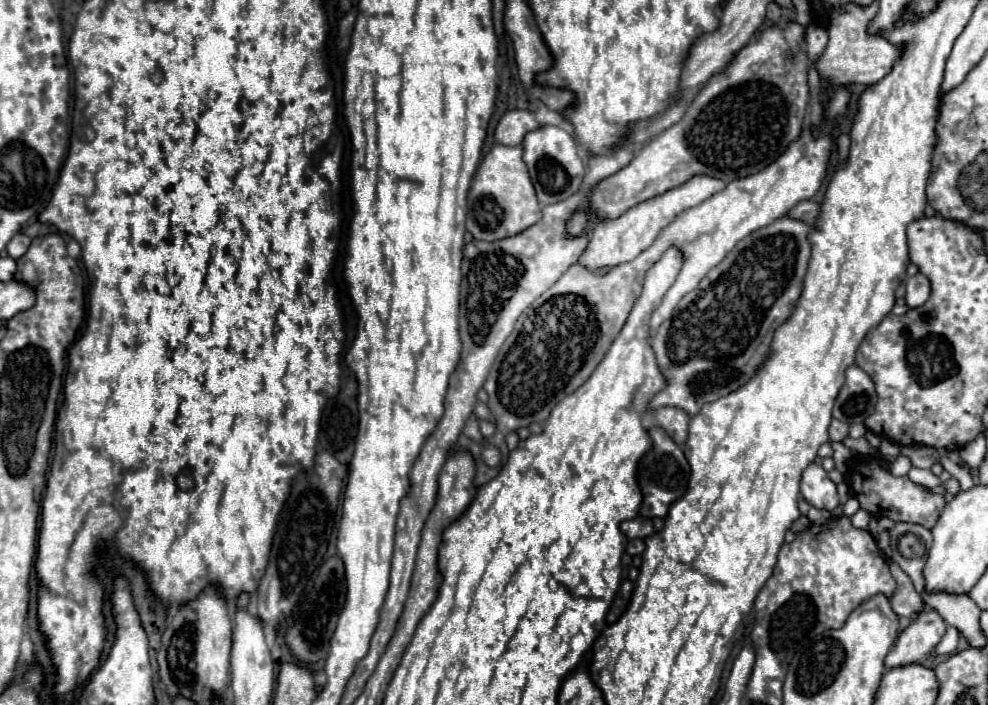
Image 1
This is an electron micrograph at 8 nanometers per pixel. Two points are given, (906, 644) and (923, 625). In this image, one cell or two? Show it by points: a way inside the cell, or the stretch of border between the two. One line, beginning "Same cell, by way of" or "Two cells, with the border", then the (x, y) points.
Same cell, by way of (913, 633)

